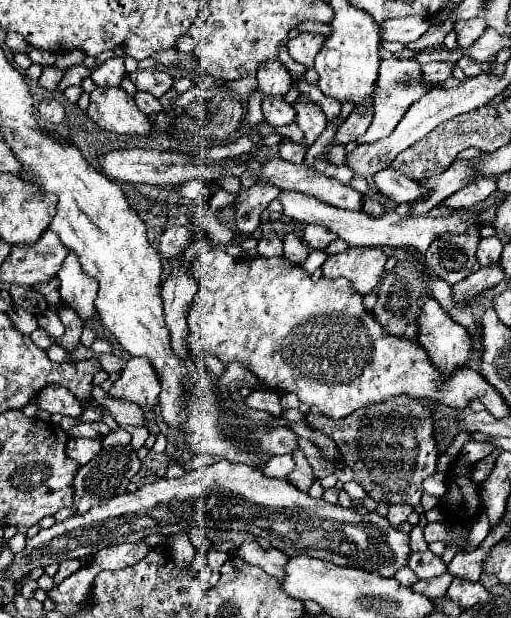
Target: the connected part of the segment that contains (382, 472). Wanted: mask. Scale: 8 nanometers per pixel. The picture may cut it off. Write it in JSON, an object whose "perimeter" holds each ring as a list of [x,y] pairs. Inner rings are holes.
{"perimeter":[[[395,396],[375,406],[365,406],[353,414],[333,420],[319,414],[315,408],[307,414],[307,424],[331,436],[341,452],[341,460],[353,470],[353,480],[361,484],[367,494],[385,504],[417,506],[423,494],[421,482],[435,474],[437,442],[433,438],[433,422],[429,408],[415,398]]]}

